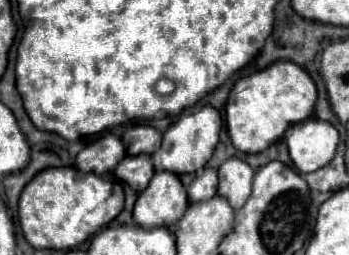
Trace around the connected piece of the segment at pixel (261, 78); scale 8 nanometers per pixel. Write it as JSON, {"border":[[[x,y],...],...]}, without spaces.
{"border":[[[276,61],[270,67],[240,79],[226,103],[226,125],[232,145],[244,153],[260,153],[278,141],[284,131],[308,119],[316,103],[316,85],[310,75],[292,61]]]}

